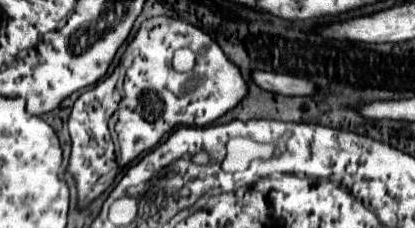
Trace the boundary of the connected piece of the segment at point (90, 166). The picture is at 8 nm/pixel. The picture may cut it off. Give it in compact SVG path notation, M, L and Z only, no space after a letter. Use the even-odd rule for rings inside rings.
M170 17L144 21L112 75L96 83L92 91L84 91L72 107L68 119L72 137L68 171L76 179L80 207L108 189L130 161L156 147L170 129L178 125L210 125L238 105L244 95L246 83L240 69L208 33ZM180 47L196 53L192 73L178 73L172 67L172 55Z

